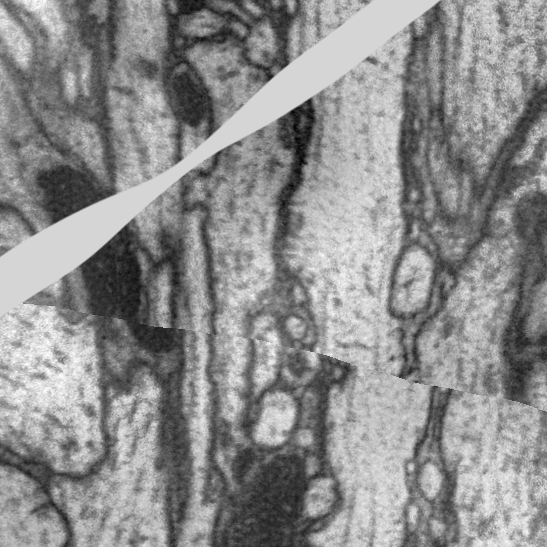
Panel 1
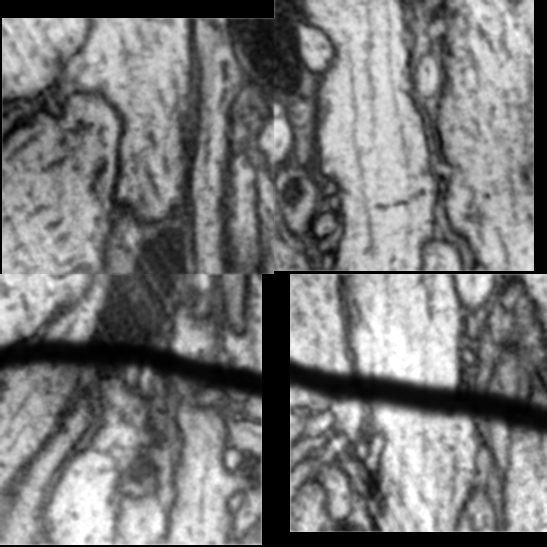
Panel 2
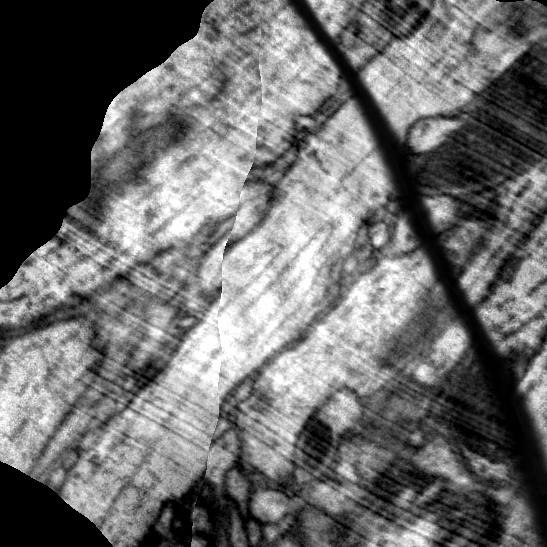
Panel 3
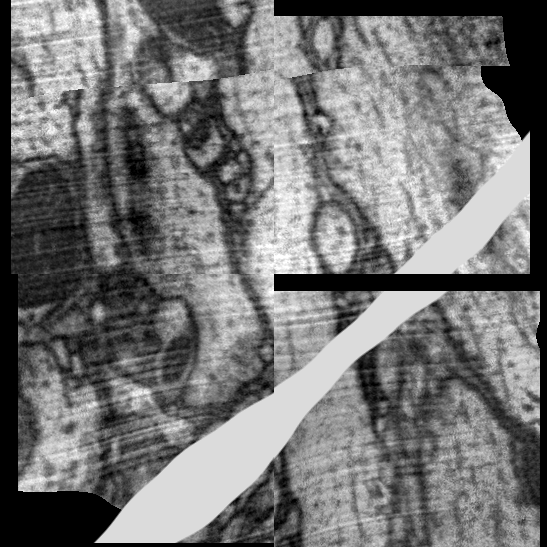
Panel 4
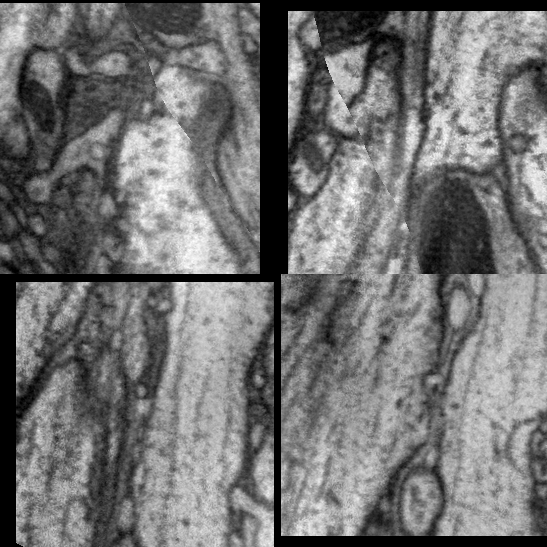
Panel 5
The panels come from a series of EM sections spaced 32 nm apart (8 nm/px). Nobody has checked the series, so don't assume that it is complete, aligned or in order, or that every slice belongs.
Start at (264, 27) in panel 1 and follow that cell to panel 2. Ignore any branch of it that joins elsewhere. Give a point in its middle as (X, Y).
(348, 409)

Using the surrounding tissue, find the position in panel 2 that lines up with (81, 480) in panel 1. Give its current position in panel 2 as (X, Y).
(99, 83)

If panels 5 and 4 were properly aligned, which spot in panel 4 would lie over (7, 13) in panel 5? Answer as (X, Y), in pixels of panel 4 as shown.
(203, 265)

